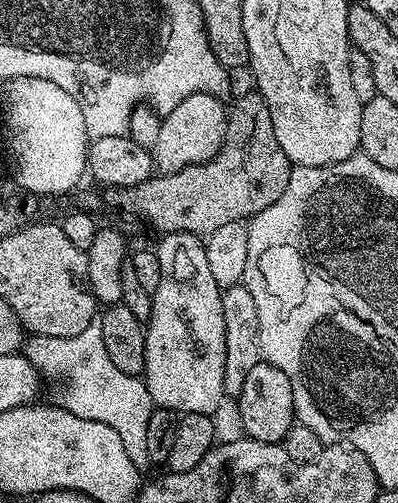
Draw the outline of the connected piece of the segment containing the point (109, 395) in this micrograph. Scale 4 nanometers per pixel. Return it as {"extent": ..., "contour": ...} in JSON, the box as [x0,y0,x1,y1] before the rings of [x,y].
{"extent":[28,319,154,471],"contour":[[[94,319],[79,335],[74,337],[34,336],[28,342],[29,362],[37,368],[42,378],[53,381],[65,381],[65,389],[57,393],[56,400],[62,409],[79,415],[79,419],[91,419],[95,423],[107,423],[115,427],[134,470],[145,471],[151,462],[147,455],[147,423],[151,423],[154,411],[153,400],[141,377],[132,377],[119,371],[107,355],[107,346],[103,344],[103,327],[100,320]]]}

